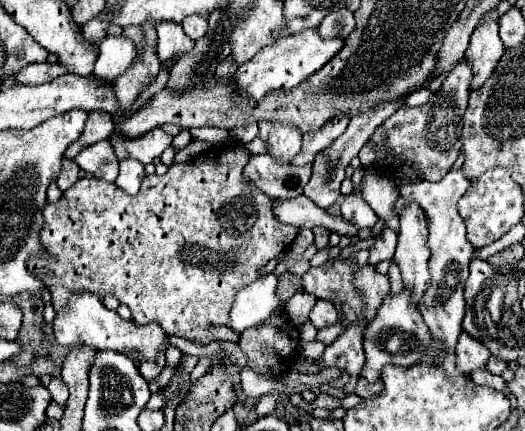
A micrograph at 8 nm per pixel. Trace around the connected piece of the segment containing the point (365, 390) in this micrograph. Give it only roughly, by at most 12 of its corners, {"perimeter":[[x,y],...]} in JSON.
{"perimeter":[[359,378],[355,394],[373,398],[381,392],[381,382],[373,386],[365,378]]}

